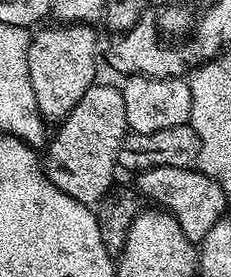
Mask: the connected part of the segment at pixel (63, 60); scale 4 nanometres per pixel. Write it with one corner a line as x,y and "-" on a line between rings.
52,23
49,29
37,28
31,34
28,43
28,66
30,67
30,87
34,87
34,99
38,103
38,111
44,116
45,122
59,123
64,118
70,115
70,111
74,111
74,107
78,103
78,99
82,99
82,95
86,95
86,91
91,85
97,84
98,77
96,77
96,33
91,24
88,23

